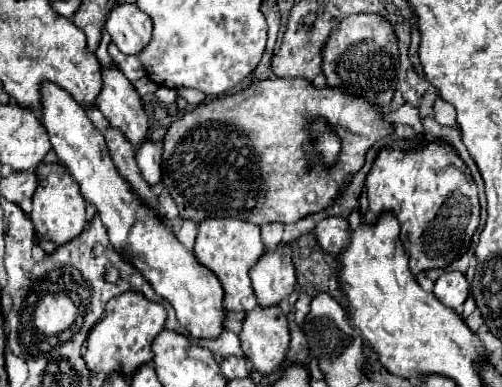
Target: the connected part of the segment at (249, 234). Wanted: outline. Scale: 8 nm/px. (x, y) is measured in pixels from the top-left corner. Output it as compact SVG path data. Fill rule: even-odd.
M207 218L199 224L199 232L197 232L193 250L199 258L199 262L203 262L203 266L211 268L217 274L217 278L221 280L223 290L225 290L223 308L241 312L243 300L253 294L251 280L249 280L249 268L265 252L265 246L259 236L259 226L255 226L251 222L243 222L239 218Z

